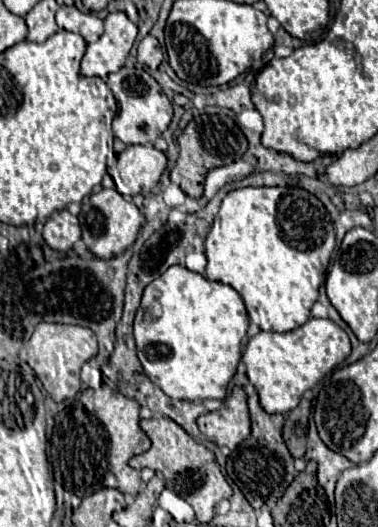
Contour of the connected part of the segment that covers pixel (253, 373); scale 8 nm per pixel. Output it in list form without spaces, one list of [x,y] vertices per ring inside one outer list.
[[[311,317],[305,325],[287,333],[259,331],[247,341],[241,361],[245,363],[247,377],[259,393],[261,407],[267,413],[289,413],[299,405],[301,395],[313,389],[329,371],[339,367],[351,351],[347,333],[331,319]]]

